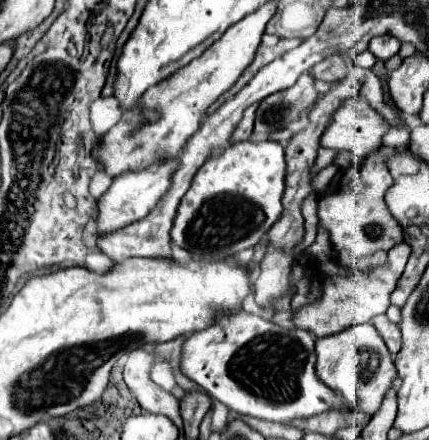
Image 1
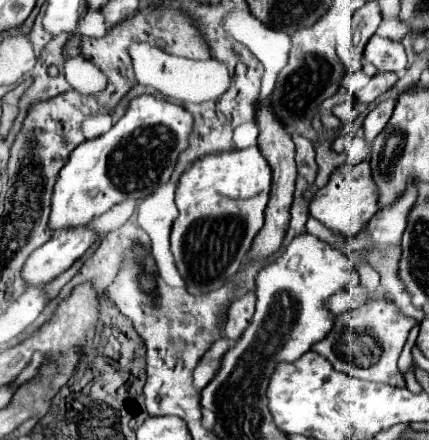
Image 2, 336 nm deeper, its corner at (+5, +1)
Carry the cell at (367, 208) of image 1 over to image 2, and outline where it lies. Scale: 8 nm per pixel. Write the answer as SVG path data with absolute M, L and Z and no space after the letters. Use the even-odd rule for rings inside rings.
M364 160L356 166L344 164L336 168L324 188L320 188L314 194L314 200L310 202L310 214L320 220L326 228L332 232L342 232L346 236L356 236L360 228L378 212L378 200L380 200L380 190L376 182L372 180L372 168L370 162Z

